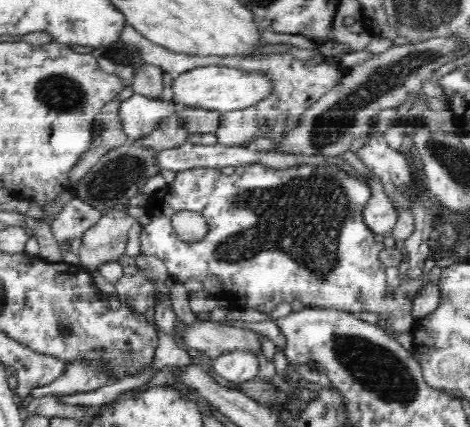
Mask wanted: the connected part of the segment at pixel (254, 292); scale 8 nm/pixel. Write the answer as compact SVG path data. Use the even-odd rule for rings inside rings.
M251 163L236 167L234 173L229 176L221 173L221 169L205 166L182 169L176 172L176 177L172 183L149 195L148 203L145 205L145 212L151 216L151 222L141 229L140 251L143 255L157 256L159 260L165 263L169 277L173 277L183 284L187 280L191 280L191 278L203 281L209 275L216 275L223 283L222 297L231 303L261 313L271 312L273 308L279 306L278 304L299 300L299 302L303 302L304 305L309 307L336 309L353 314L371 312L381 317L379 321L387 322L387 326L389 326L389 329L391 328L391 333L407 334L407 332L411 332L417 320L412 314L412 301L407 297L407 290L404 285L393 288L393 290L388 288L386 272L383 272L383 266L381 266L379 261L379 252L384 248L383 242L375 241L375 232L364 223L363 219L363 210L367 206L369 198L371 198L371 188L365 181L361 181L355 175L351 175L351 173L347 173L347 171L341 169L341 167L335 167L335 165L301 165L293 168L278 169ZM181 210L198 212L205 217L208 224L208 232L203 240L187 243L177 236L171 218L173 218L173 214L177 214Z

